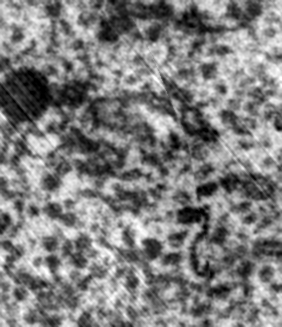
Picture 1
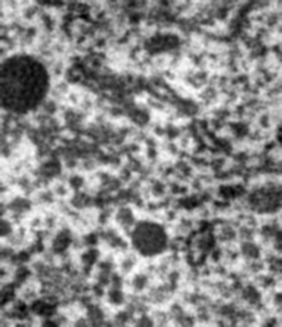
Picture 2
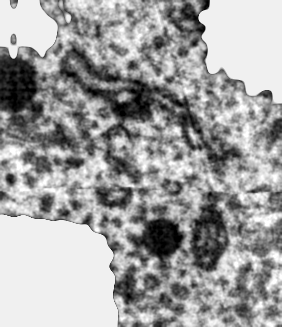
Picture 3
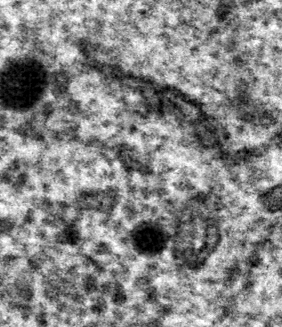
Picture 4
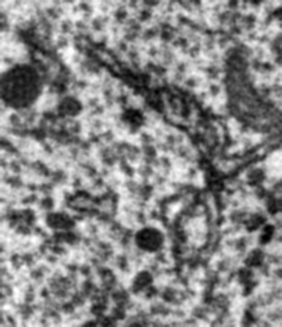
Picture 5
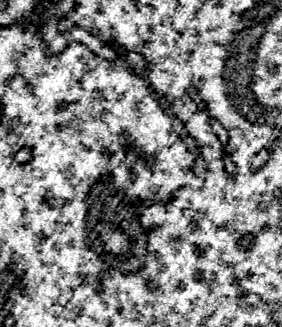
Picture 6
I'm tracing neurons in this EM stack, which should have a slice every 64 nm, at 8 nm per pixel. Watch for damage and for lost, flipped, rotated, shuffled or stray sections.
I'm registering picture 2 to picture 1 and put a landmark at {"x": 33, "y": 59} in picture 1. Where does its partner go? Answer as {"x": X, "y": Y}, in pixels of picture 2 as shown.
{"x": 30, "y": 48}

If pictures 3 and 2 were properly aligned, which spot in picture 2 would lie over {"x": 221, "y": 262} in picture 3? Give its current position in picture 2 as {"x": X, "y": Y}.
{"x": 209, "y": 263}

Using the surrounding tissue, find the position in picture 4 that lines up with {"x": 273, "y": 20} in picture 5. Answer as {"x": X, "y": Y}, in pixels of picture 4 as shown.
{"x": 273, "y": 20}

